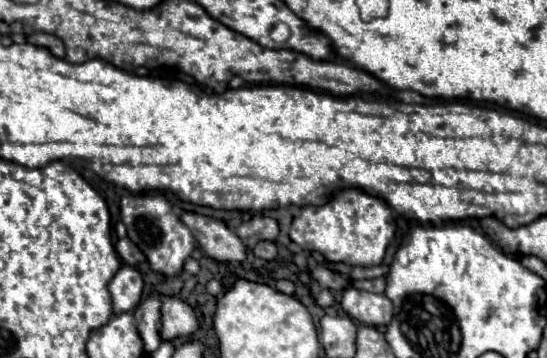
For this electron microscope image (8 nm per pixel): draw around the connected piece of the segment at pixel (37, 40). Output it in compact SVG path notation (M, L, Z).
M32 33L28 35L28 41L38 47L48 47L56 57L64 57L64 43L50 33Z

